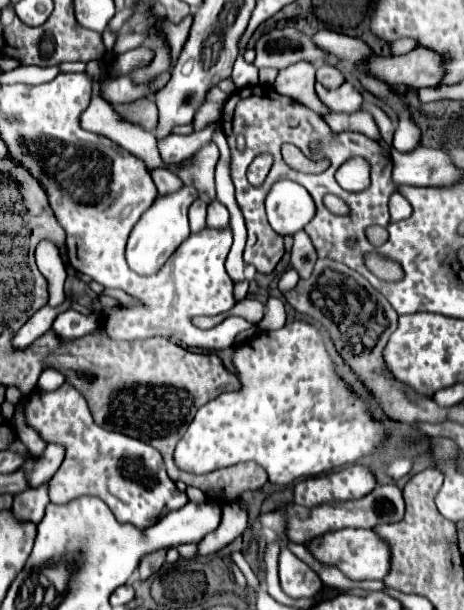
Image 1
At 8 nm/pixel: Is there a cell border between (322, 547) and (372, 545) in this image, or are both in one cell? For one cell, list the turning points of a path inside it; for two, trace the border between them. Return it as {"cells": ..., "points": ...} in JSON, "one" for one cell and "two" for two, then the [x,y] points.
{"cells":"one","points":[[360,559]]}

